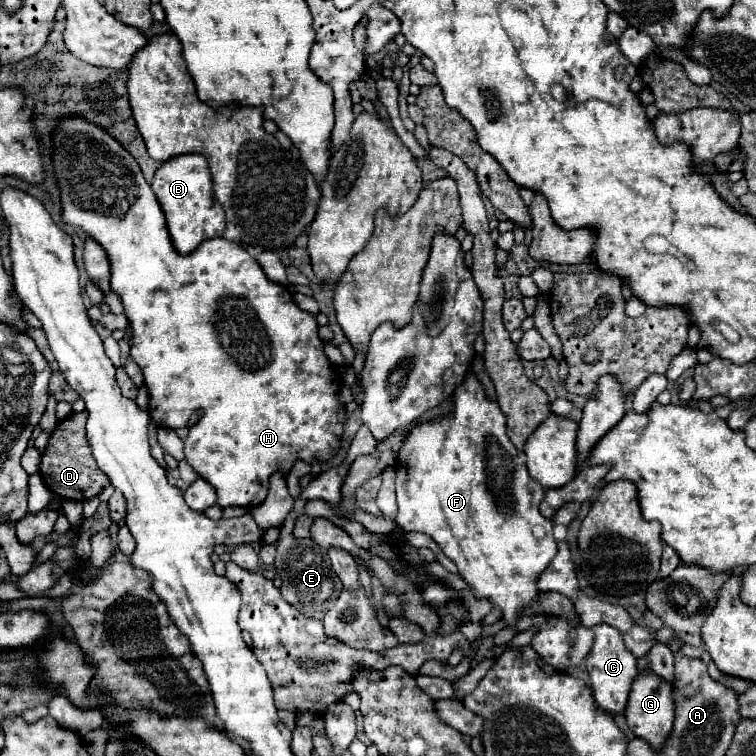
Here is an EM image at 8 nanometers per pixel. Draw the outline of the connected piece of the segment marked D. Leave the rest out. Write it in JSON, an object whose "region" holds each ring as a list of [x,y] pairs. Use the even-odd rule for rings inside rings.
{"region":[[[80,412],[80,414],[72,414],[70,418],[62,420],[56,426],[56,430],[52,432],[48,446],[42,454],[40,474],[46,482],[46,486],[50,488],[50,492],[56,494],[56,498],[60,498],[60,500],[86,502],[86,500],[98,496],[110,484],[106,474],[102,474],[102,470],[98,470],[98,466],[92,458],[90,444],[86,442],[86,418],[88,418],[88,414]]]}

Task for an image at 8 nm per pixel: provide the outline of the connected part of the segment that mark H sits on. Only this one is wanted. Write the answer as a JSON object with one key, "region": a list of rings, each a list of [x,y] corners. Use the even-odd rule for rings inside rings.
{"region":[[[84,118],[60,120],[60,126],[56,128],[56,134],[54,134],[54,172],[58,178],[58,186],[62,190],[62,206],[64,206],[62,220],[66,224],[80,226],[86,234],[90,234],[96,242],[100,242],[100,246],[108,252],[110,266],[112,266],[112,292],[120,294],[120,298],[124,302],[124,314],[130,322],[130,332],[132,332],[130,356],[140,366],[140,370],[144,374],[144,384],[150,392],[148,414],[150,414],[152,422],[158,428],[178,430],[178,428],[190,426],[188,420],[196,410],[204,412],[204,416],[194,426],[188,428],[188,438],[184,440],[186,462],[194,468],[194,472],[198,476],[202,476],[206,482],[212,484],[212,488],[216,490],[216,496],[218,496],[216,504],[220,508],[258,506],[266,500],[272,474],[280,472],[282,476],[288,476],[288,472],[296,460],[304,460],[308,464],[318,460],[322,464],[322,462],[328,462],[332,456],[336,456],[342,446],[342,434],[344,434],[344,422],[346,422],[346,408],[340,402],[342,378],[338,376],[338,370],[334,370],[334,366],[330,364],[330,360],[324,354],[322,340],[318,336],[318,324],[316,324],[314,316],[310,312],[300,310],[294,304],[290,290],[284,288],[282,284],[268,280],[264,270],[260,268],[260,264],[246,250],[242,250],[236,242],[228,242],[224,238],[212,238],[212,240],[202,242],[200,248],[196,250],[196,254],[188,254],[188,256],[178,254],[170,242],[162,208],[158,206],[158,200],[156,200],[150,184],[144,180],[138,162],[134,162],[134,158],[128,154],[128,150],[122,150],[120,142],[114,142],[114,138],[110,138],[106,132],[102,132],[102,128],[86,122]]]}

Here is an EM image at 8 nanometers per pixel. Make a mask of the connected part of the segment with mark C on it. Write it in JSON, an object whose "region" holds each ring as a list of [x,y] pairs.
{"region":[[[594,626],[592,630],[596,634],[596,640],[586,658],[586,666],[588,666],[588,674],[592,682],[592,696],[594,696],[596,706],[602,712],[610,716],[618,716],[626,710],[630,686],[634,678],[638,676],[636,658],[634,654],[630,654],[630,650],[626,650],[626,646],[622,646],[622,632],[614,630],[612,626]]]}

